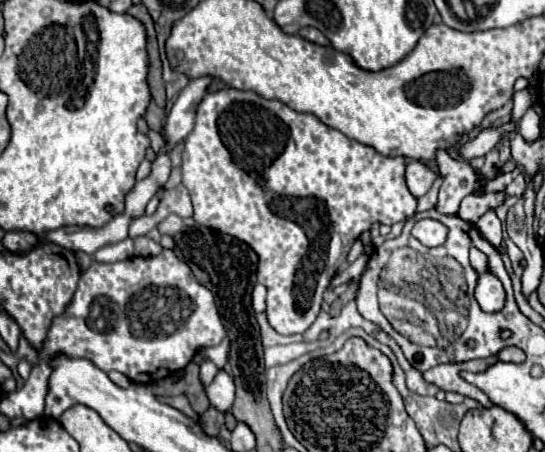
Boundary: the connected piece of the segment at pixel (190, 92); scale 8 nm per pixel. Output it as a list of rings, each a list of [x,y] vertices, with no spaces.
[[[203,75],[197,79],[191,79],[187,83],[187,87],[181,91],[181,95],[177,97],[177,101],[173,103],[169,115],[167,115],[167,125],[165,125],[165,133],[167,133],[167,143],[165,149],[173,149],[173,145],[177,145],[179,141],[183,141],[195,123],[195,109],[199,105],[199,101],[205,97],[209,85],[211,85],[211,77]]]

